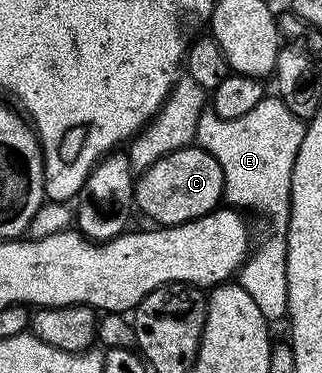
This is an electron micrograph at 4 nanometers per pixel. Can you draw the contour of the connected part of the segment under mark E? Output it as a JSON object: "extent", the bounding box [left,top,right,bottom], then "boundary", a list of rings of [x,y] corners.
{"extent":[195,95,304,323],"boundary":[[[267,95],[253,111],[241,119],[221,119],[205,111],[197,123],[195,141],[198,148],[209,151],[225,175],[223,201],[240,211],[256,209],[267,220],[267,234],[258,238],[237,274],[237,283],[257,303],[268,323],[284,320],[289,307],[287,278],[287,224],[291,214],[291,180],[293,163],[301,147],[304,122],[300,121],[277,95]]]}

